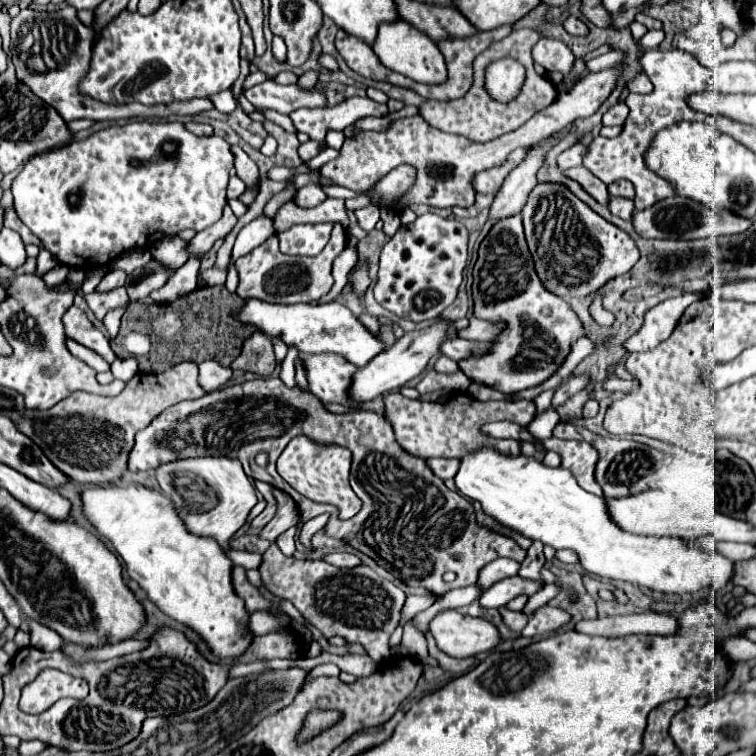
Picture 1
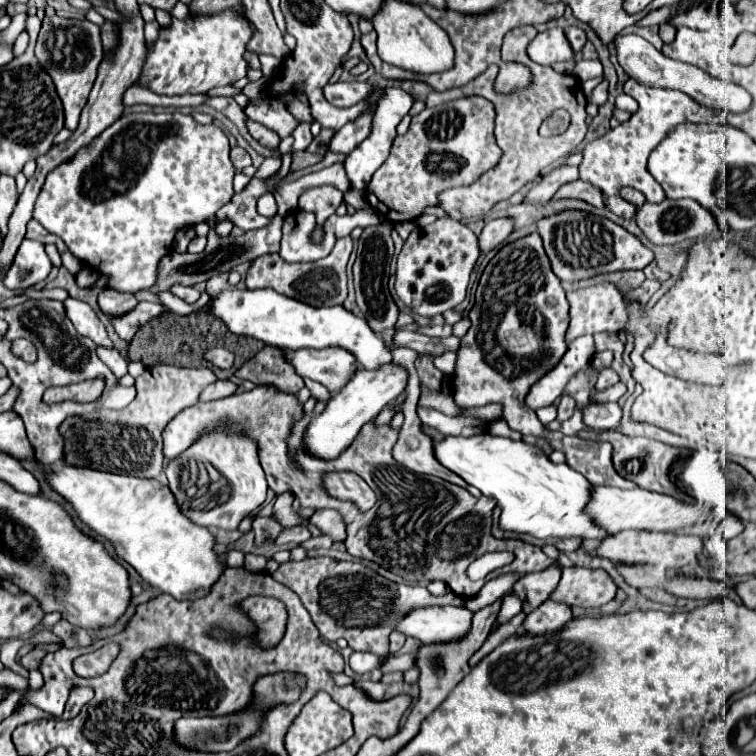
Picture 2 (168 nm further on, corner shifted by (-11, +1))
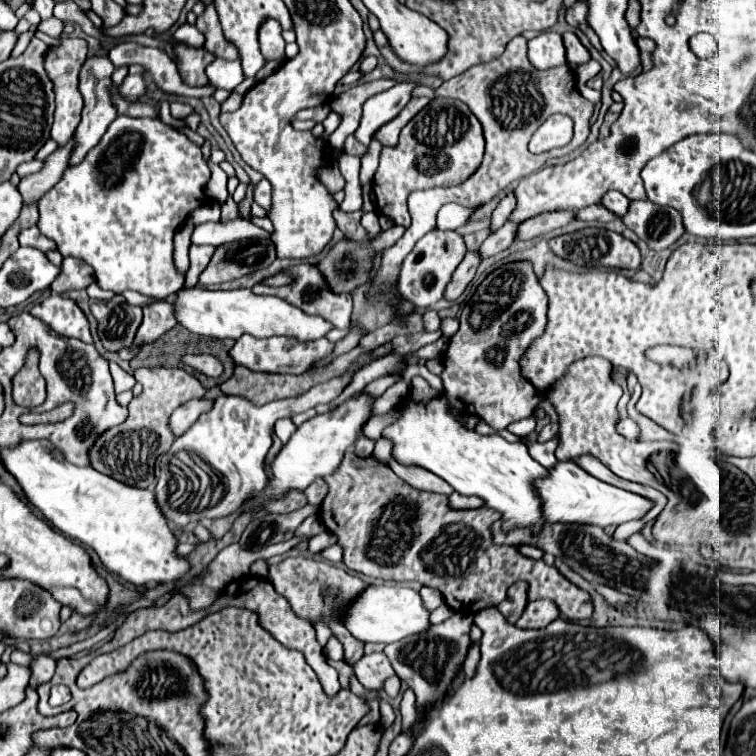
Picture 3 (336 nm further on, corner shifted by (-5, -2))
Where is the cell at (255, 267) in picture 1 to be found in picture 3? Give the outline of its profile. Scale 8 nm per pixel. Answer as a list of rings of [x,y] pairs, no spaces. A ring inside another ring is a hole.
[[[294,264],[290,268],[286,268],[284,272],[288,272],[292,276],[292,282],[286,286],[266,286],[262,282],[252,286],[254,294],[272,294],[278,296],[294,306],[298,306],[300,310],[304,310],[306,314],[322,314],[322,318],[326,318],[328,322],[334,322],[336,328],[348,328],[350,326],[350,314],[352,314],[352,298],[346,292],[334,292],[326,278],[322,276],[322,272],[318,270],[318,266],[314,264]]]

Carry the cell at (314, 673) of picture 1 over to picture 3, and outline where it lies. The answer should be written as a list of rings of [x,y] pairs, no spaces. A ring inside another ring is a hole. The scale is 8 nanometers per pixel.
[[[332,636],[330,638],[330,642],[326,644],[326,656],[330,658],[330,660],[344,660],[344,650],[342,650],[342,644]]]

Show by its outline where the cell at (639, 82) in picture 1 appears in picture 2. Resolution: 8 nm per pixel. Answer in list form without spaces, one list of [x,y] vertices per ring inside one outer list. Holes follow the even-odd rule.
[[[618,35],[614,39],[614,45],[616,45],[616,59],[618,59],[620,67],[628,73],[628,77],[636,79],[642,85],[664,87],[664,89],[680,89],[680,91],[688,93],[692,99],[696,99],[698,103],[706,105],[706,107],[726,109],[726,111],[732,111],[732,113],[746,111],[752,103],[752,97],[746,89],[742,89],[742,87],[738,87],[730,81],[720,81],[720,79],[708,75],[706,71],[700,71],[694,65],[672,61],[670,57],[666,57],[658,49],[654,49],[640,35]]]

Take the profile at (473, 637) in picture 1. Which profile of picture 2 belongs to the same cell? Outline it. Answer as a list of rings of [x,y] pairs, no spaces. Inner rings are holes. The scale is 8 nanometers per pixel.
[[[416,607],[400,623],[396,623],[396,631],[406,635],[406,637],[416,637],[422,643],[440,643],[440,641],[452,641],[460,639],[462,635],[468,633],[470,621],[472,621],[472,611],[466,607]]]

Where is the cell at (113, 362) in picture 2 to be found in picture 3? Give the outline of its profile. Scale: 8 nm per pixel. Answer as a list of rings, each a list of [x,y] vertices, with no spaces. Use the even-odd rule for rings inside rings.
[[[110,362],[110,374],[114,378],[114,386],[116,386],[116,392],[118,394],[124,392],[124,390],[130,390],[136,384],[134,376],[128,374],[128,372],[124,372],[116,362]]]

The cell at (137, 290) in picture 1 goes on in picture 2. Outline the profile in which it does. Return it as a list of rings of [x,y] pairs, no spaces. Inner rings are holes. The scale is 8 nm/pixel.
[[[276,215],[272,219],[272,223],[268,227],[256,229],[256,231],[246,231],[240,237],[218,237],[216,233],[216,217],[212,217],[208,221],[210,225],[210,233],[208,233],[208,245],[204,249],[204,253],[200,255],[190,255],[190,253],[170,253],[160,261],[160,269],[158,269],[158,283],[156,287],[150,289],[150,293],[158,293],[158,291],[166,291],[170,289],[174,283],[182,283],[182,285],[196,285],[202,281],[208,281],[210,277],[218,275],[218,273],[228,273],[234,267],[238,267],[240,263],[252,263],[254,259],[258,259],[260,255],[268,255],[268,253],[276,253],[280,249],[280,225],[282,225],[282,215]]]

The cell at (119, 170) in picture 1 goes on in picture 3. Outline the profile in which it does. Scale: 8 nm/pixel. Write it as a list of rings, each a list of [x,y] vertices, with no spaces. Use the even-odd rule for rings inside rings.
[[[118,116],[86,158],[76,166],[68,166],[60,182],[40,198],[38,228],[56,242],[62,256],[88,262],[94,268],[94,278],[100,288],[112,290],[114,294],[136,290],[164,300],[184,286],[184,276],[178,276],[172,260],[172,236],[176,228],[208,200],[208,180],[208,160],[200,146],[184,132],[164,124],[160,118]]]

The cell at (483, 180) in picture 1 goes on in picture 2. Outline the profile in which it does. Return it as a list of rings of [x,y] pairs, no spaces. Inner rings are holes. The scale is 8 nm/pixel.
[[[530,25],[514,27],[512,31],[506,33],[504,43],[502,43],[502,61],[516,61],[516,63],[522,63],[530,69],[530,73],[532,73],[530,97],[518,97],[518,91],[510,93],[510,95],[498,93],[494,89],[494,79],[498,75],[498,65],[490,65],[484,73],[480,73],[480,77],[472,79],[472,83],[466,83],[464,87],[454,87],[452,91],[432,91],[426,97],[426,105],[434,107],[434,105],[440,105],[444,101],[470,97],[470,95],[480,95],[480,97],[486,97],[488,101],[492,101],[494,111],[496,111],[494,135],[496,135],[498,147],[502,149],[502,163],[488,169],[476,183],[472,183],[468,187],[448,189],[448,191],[442,191],[438,195],[438,207],[442,207],[444,213],[450,215],[456,221],[464,221],[464,219],[470,219],[470,217],[476,217],[476,219],[484,217],[498,201],[508,199],[512,193],[522,189],[526,183],[534,181],[542,173],[542,169],[552,167],[558,159],[572,153],[586,137],[586,131],[588,131],[586,97],[582,93],[580,81],[574,75],[556,73],[552,67],[542,67],[542,65],[528,59],[526,47],[536,37],[536,33],[538,31]],[[554,109],[566,109],[572,115],[572,123],[570,123],[568,131],[562,133],[560,137],[542,139],[538,135],[538,127]]]

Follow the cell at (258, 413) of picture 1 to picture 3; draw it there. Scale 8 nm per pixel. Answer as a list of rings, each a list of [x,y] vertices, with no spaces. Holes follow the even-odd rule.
[[[348,450],[342,466],[326,476],[328,494],[322,500],[322,524],[338,538],[338,544],[344,548],[344,564],[350,570],[362,572],[372,578],[394,580],[394,582],[420,582],[440,590],[446,604],[456,612],[468,612],[474,604],[474,614],[488,606],[498,606],[506,598],[506,590],[518,582],[526,580],[530,584],[528,598],[548,598],[556,602],[558,610],[570,620],[590,618],[594,612],[592,598],[586,590],[572,584],[564,578],[554,566],[544,564],[544,560],[532,560],[524,556],[518,546],[496,546],[490,536],[490,524],[500,518],[500,514],[488,506],[468,510],[468,534],[466,534],[466,510],[450,508],[448,496],[434,494],[426,490],[414,490],[402,478],[398,478],[390,466],[382,464],[374,456],[356,456],[354,450]]]

